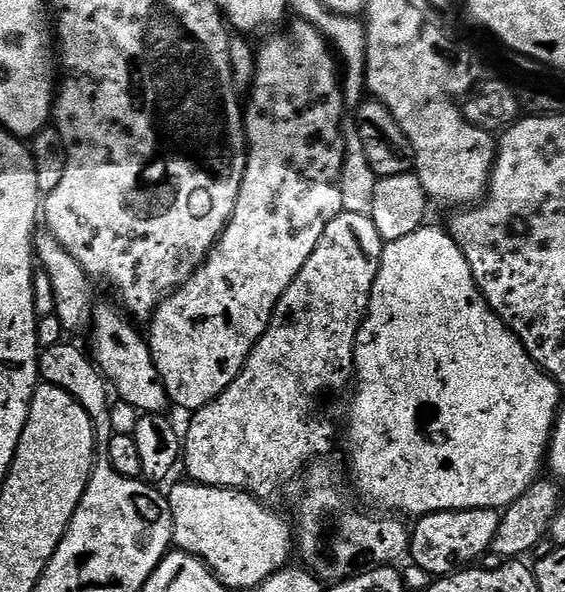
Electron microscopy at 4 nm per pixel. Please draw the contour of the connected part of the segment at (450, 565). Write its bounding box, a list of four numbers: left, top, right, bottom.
[409,510,500,576]

